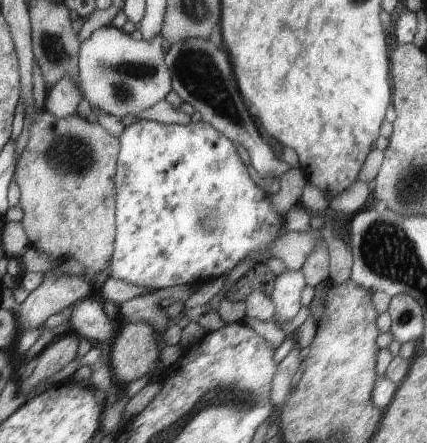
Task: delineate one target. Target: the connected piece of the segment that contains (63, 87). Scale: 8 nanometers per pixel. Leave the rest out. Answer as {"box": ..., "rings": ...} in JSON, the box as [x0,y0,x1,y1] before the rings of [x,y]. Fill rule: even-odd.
{"box":[45,77,83,118],"rings":[[[61,77],[47,92],[45,110],[60,118],[77,114],[77,108],[83,99],[80,87],[75,85],[71,77]]]}

